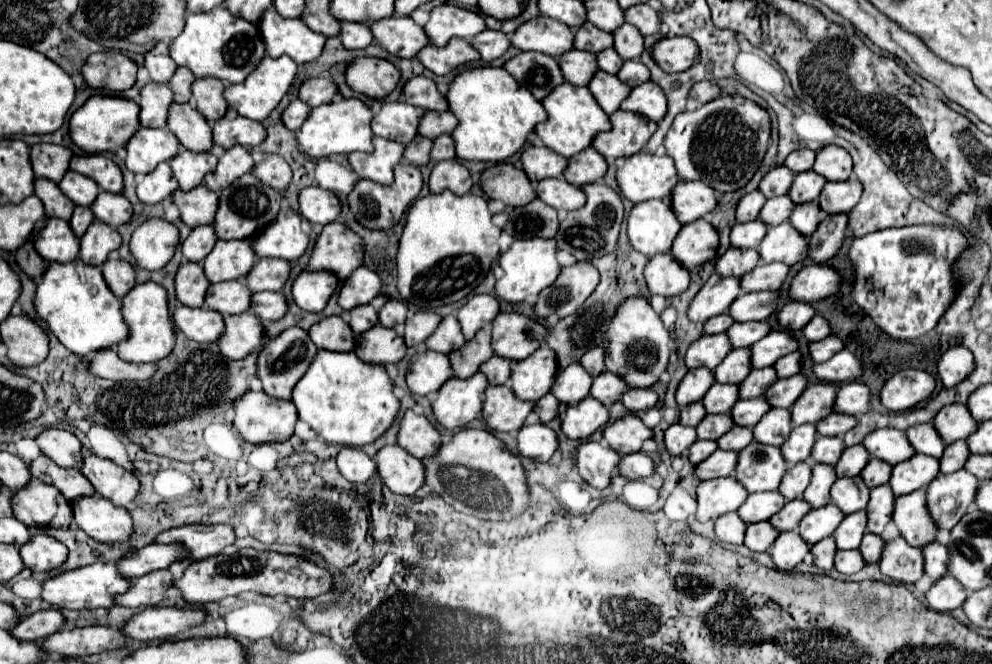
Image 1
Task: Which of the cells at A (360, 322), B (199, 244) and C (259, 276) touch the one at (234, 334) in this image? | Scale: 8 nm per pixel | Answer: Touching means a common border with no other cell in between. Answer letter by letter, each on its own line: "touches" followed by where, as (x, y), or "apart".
A: apart
B: apart
C: apart

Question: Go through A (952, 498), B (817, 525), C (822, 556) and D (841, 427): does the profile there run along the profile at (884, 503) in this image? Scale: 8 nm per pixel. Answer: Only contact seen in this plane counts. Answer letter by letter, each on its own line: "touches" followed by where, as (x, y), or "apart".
A: apart
B: apart
C: apart
D: apart

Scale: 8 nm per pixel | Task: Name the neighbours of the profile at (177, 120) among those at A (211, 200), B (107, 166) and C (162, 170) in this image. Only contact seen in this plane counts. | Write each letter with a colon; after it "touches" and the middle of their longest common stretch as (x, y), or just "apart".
A: apart
B: apart
C: apart

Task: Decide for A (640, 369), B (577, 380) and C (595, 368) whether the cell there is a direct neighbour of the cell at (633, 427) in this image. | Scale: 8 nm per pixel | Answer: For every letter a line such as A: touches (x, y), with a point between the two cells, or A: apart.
A: apart
B: apart
C: apart

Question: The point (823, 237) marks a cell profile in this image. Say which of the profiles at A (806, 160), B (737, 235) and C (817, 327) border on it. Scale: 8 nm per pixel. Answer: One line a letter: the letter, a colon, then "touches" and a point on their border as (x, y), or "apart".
A: apart
B: apart
C: apart

